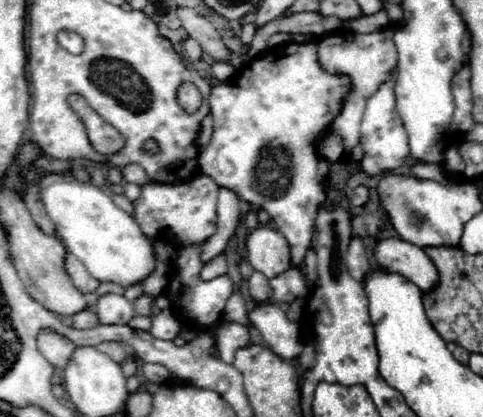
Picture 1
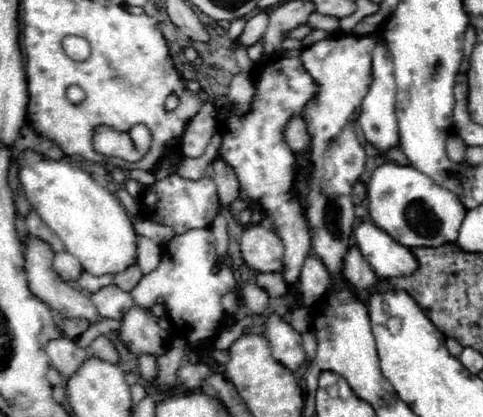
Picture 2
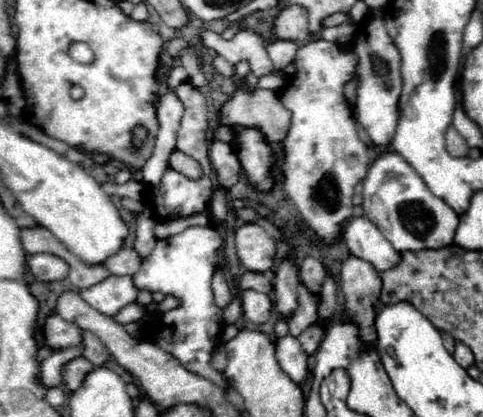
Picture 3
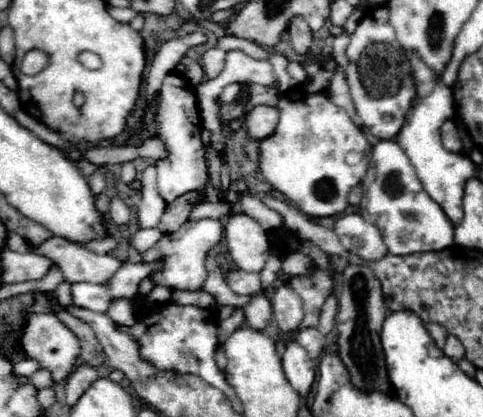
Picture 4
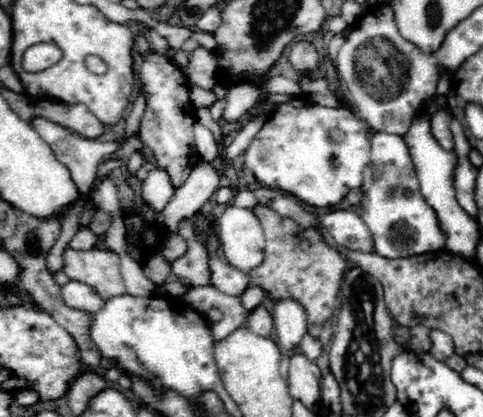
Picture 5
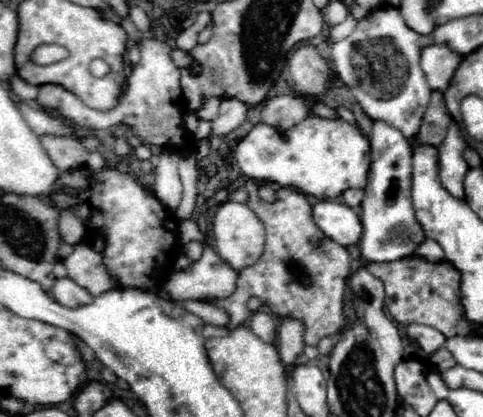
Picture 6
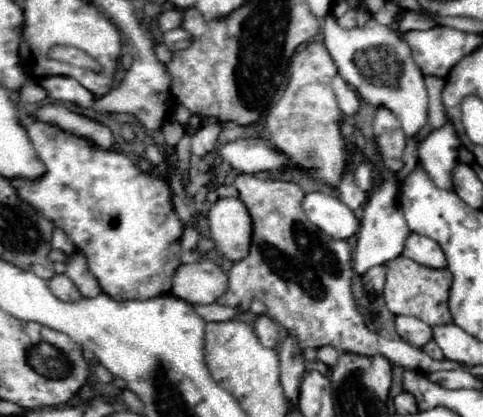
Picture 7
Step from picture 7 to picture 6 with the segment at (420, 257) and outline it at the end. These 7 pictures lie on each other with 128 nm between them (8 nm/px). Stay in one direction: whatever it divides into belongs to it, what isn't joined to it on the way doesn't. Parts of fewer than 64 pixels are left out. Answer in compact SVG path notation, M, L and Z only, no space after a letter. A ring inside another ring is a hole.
M428 238L416 248L414 254L416 256L424 256L424 260L432 260L432 262L444 260L444 250L440 248L440 244L436 244L434 240L428 240Z

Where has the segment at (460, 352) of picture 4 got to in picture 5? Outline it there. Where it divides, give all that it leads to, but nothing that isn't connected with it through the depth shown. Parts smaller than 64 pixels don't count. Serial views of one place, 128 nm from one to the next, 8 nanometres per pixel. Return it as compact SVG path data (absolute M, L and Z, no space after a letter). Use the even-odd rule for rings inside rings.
M430 330L430 354L436 360L446 360L450 354L454 354L454 346L452 346L452 338L440 330Z

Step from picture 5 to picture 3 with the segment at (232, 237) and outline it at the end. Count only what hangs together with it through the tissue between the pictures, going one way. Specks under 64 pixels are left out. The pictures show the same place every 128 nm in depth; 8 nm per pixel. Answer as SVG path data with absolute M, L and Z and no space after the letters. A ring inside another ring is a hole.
M246 222L234 230L236 252L240 264L250 272L268 272L274 264L276 242L254 222Z

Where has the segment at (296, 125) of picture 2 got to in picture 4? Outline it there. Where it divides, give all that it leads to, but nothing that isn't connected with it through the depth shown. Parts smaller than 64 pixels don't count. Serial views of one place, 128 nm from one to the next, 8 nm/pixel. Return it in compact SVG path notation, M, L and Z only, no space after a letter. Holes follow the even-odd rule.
M254 106L246 114L248 136L252 140L266 138L268 134L272 134L276 124L278 124L278 108L272 108L272 106Z

